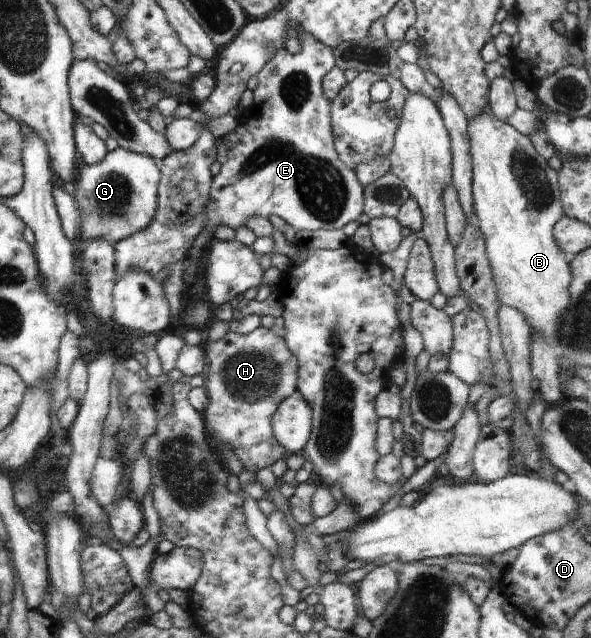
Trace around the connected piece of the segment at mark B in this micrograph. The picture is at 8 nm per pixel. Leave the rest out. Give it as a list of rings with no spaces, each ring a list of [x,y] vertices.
[[[486,112],[469,121],[468,135],[472,158],[473,210],[483,234],[499,304],[517,308],[527,318],[532,330],[556,340],[557,326],[571,302],[569,286],[572,281],[569,257],[559,250],[553,236],[553,227],[564,215],[558,173],[537,154],[529,136]]]

